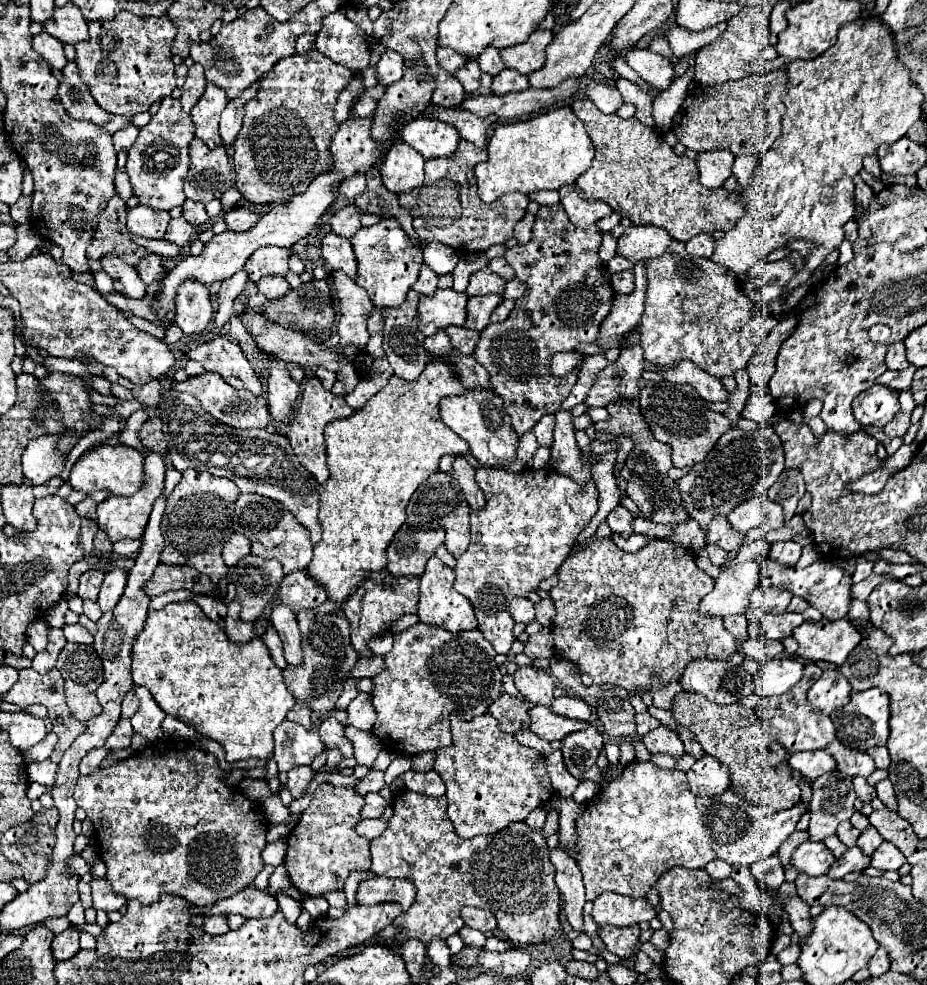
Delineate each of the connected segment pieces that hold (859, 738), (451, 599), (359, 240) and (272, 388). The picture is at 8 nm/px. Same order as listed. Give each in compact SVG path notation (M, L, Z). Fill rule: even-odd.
M870 688L864 692L852 692L850 702L844 708L838 708L838 712L832 712L830 718L836 726L838 740L854 750L868 750L872 746L886 746L888 740L888 718L890 718L890 704L888 694L880 688Z
M432 556L432 560L428 560L428 564L426 564L426 572L420 576L418 603L420 622L436 624L436 626L442 626L450 632L474 630L478 626L478 622L476 622L476 616L474 616L472 604L468 602L468 598L464 598L462 594L458 594L452 588L452 582L454 582L454 570L444 566L436 556Z
M382 218L378 224L360 228L356 236L352 236L352 248L358 260L358 270L354 282L362 286L372 304L378 308L384 306L400 306L406 300L406 292L418 278L418 270L422 266L422 246L414 246L406 236L398 220Z
M284 362L270 364L268 368L268 410L276 420L286 420L296 406L298 384L290 378Z

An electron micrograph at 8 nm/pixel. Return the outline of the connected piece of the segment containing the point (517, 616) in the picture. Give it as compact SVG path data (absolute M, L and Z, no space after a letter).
M514 598L510 602L510 614L516 622L524 622L530 624L534 620L534 602L530 602L528 598Z

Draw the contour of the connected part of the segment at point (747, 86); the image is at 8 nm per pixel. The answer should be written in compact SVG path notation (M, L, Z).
M766 72L750 74L740 80L728 80L724 84L702 86L696 84L694 90L684 98L678 114L672 120L672 132L678 142L694 152L706 150L728 150L734 156L742 154L764 154L776 136L780 136L780 120L786 112L782 98L788 88L788 74Z

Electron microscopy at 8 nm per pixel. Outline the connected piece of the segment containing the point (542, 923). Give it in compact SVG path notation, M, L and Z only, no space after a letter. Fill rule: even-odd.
M398 790L392 796L392 810L394 814L388 820L386 830L370 842L370 852L372 870L376 874L388 878L406 878L416 888L412 908L394 920L396 926L404 926L404 930L396 936L396 944L402 944L406 938L418 938L424 944L428 944L434 936L446 940L462 928L462 906L480 906L492 910L498 920L498 928L504 930L512 942L524 946L542 944L560 930L560 892L554 882L556 868L552 868L542 830L534 830L526 822L516 822L500 832L494 832L492 836L462 840L454 832L454 826L446 814L446 796L432 798L412 790Z

